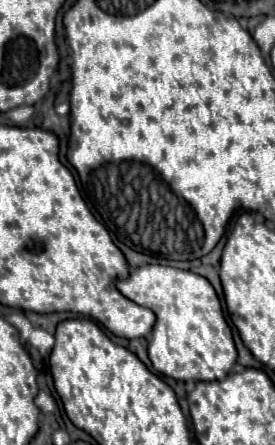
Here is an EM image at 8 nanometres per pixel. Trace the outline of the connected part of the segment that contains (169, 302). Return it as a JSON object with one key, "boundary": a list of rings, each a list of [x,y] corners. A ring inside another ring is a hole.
{"boundary":[[[144,265],[128,279],[116,281],[116,289],[130,301],[154,311],[156,325],[148,343],[148,357],[158,373],[178,381],[216,381],[228,375],[238,353],[220,299],[204,277],[176,267]]]}

